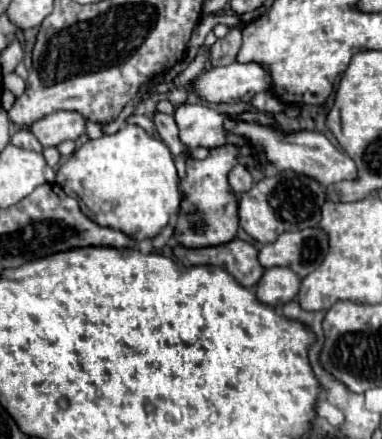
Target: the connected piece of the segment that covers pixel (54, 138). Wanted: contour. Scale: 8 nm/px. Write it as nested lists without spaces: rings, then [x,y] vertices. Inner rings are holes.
[[[73,111],[51,113],[31,125],[31,133],[43,147],[55,147],[67,139],[77,139],[85,131],[85,119]]]

